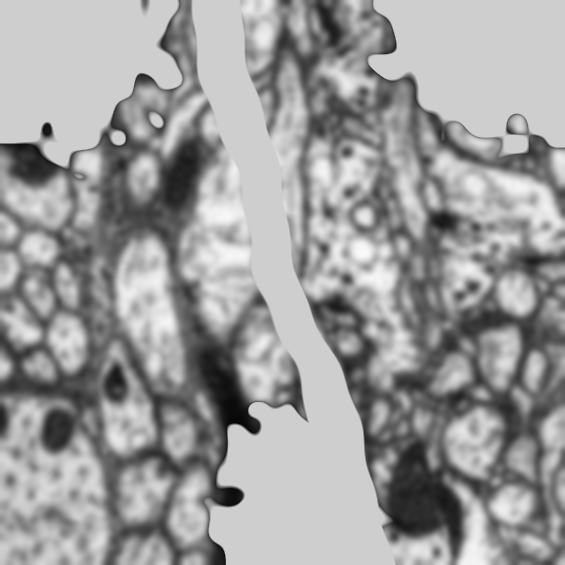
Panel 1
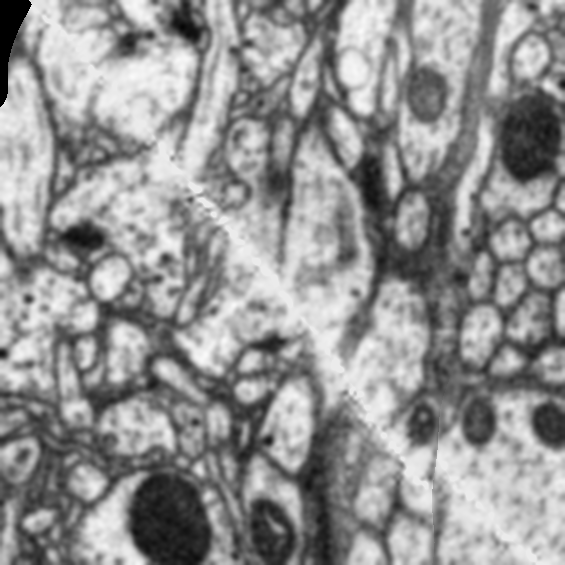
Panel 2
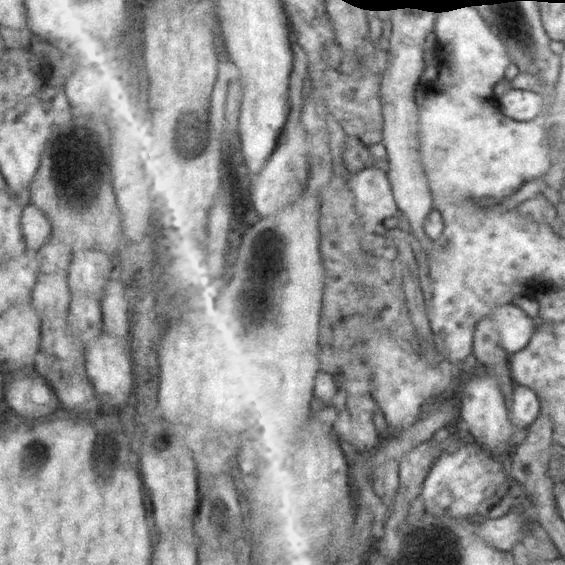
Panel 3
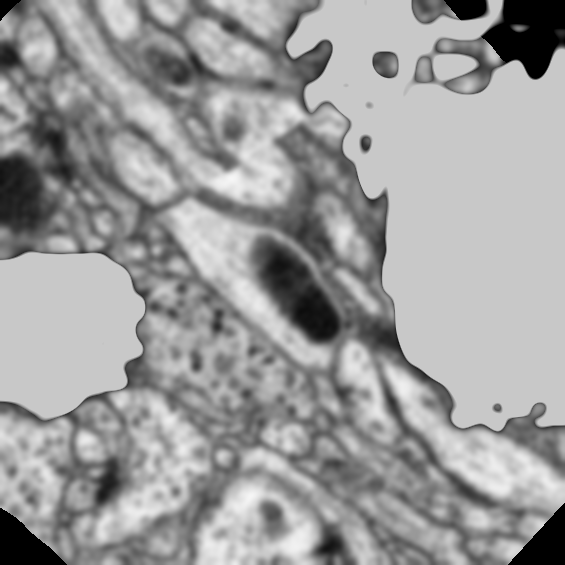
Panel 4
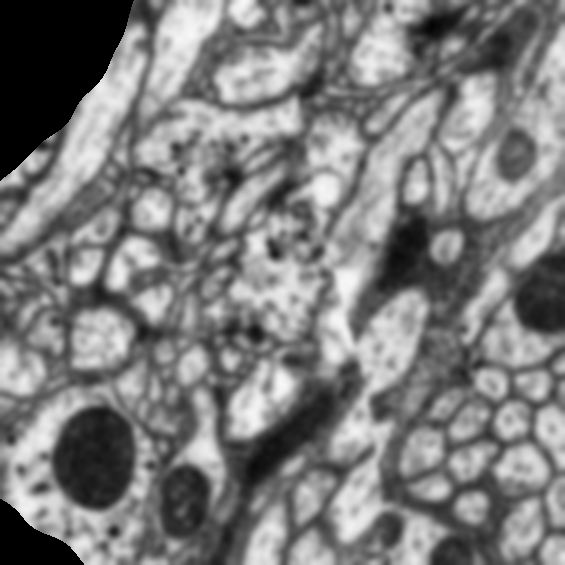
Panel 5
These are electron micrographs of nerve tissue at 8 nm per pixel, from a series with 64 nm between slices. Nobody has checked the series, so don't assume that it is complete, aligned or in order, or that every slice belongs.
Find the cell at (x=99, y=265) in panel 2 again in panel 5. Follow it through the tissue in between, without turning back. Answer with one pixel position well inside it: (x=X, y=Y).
(x=153, y=213)

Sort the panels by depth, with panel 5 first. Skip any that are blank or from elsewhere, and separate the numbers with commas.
5, 1, 2, 3, 4

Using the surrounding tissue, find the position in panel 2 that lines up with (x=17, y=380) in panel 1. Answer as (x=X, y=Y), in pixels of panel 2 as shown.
(x=526, y=386)

